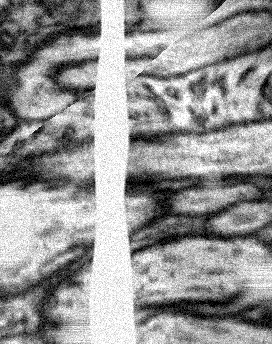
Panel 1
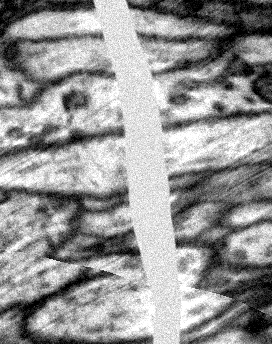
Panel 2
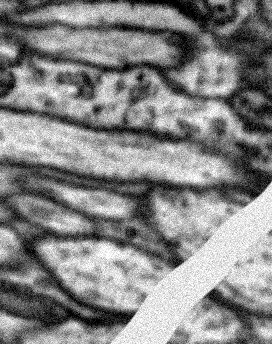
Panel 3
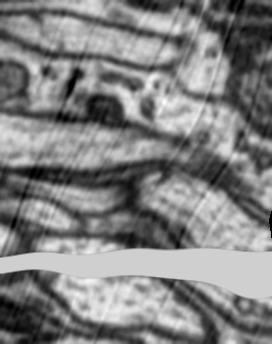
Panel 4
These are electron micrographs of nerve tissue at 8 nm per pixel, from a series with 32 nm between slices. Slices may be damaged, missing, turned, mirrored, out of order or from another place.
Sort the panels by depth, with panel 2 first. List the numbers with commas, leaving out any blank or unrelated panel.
2, 3, 1, 4

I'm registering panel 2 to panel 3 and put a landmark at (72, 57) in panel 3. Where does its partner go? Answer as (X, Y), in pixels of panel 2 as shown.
(187, 66)

